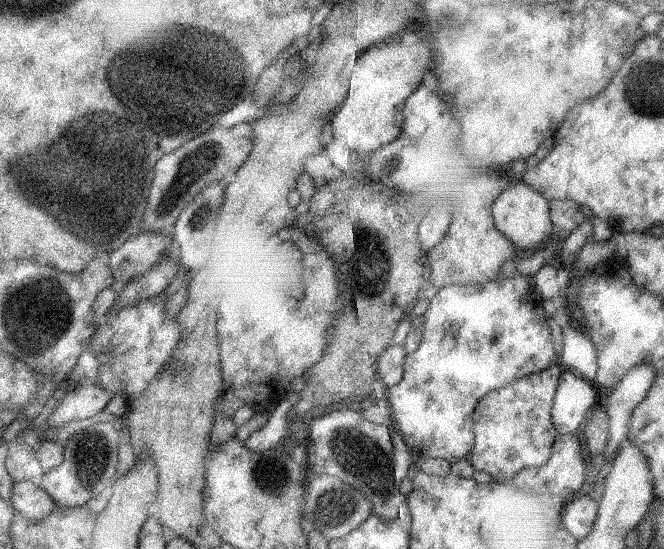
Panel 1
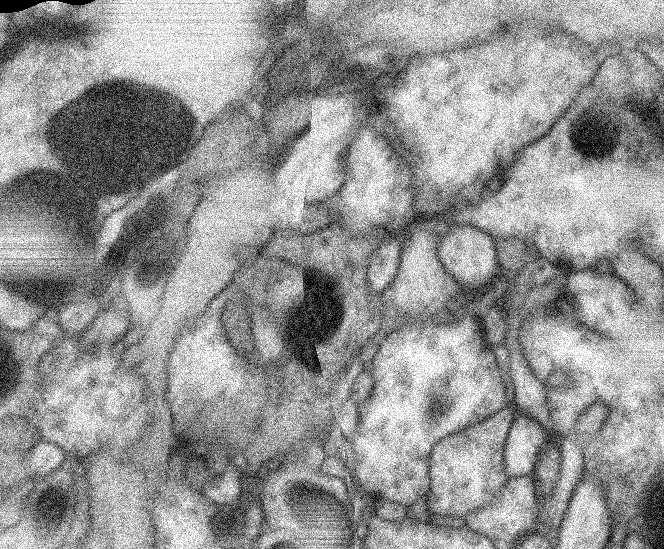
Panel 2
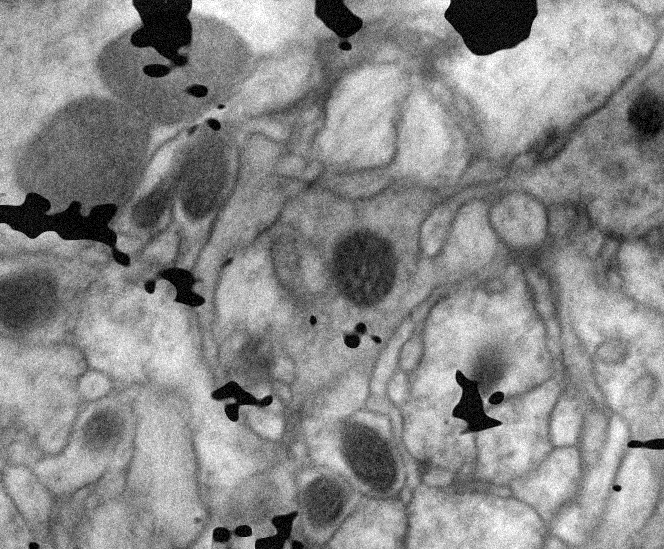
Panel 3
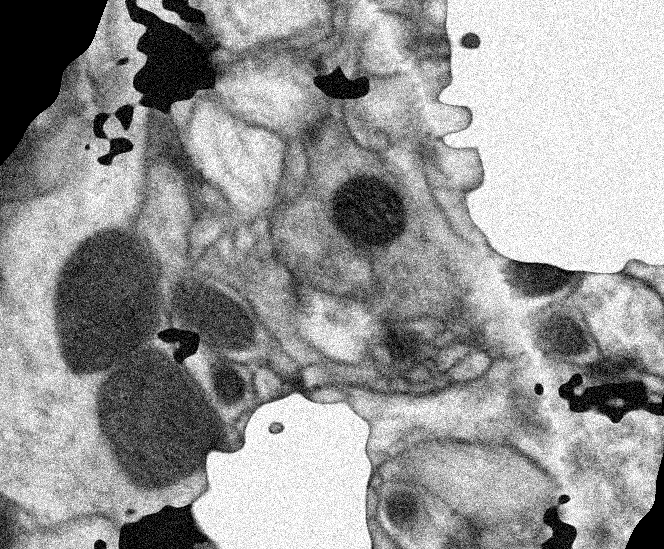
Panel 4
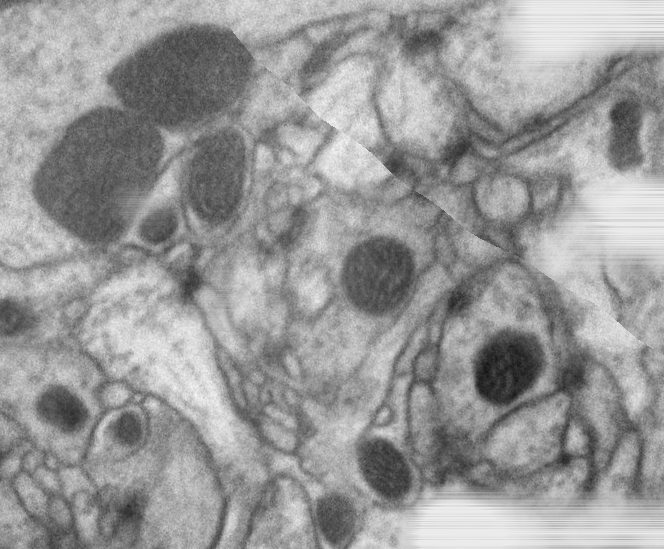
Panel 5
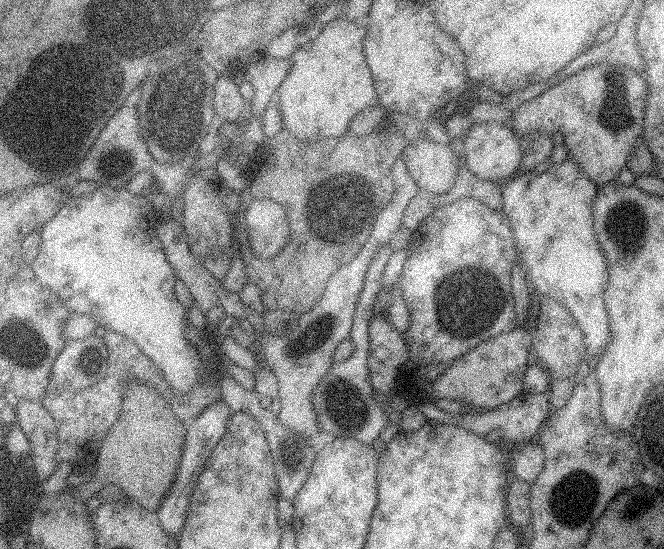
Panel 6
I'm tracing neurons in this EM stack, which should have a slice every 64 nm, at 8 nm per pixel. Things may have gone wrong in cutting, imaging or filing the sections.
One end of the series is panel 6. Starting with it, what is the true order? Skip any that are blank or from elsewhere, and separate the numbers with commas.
6, 5, 4, 3, 2, 1

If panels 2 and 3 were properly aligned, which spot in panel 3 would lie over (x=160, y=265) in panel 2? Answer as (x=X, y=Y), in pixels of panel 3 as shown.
(x=210, y=197)

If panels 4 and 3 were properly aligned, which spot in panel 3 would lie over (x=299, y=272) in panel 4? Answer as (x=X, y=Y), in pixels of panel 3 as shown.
(x=279, y=229)

